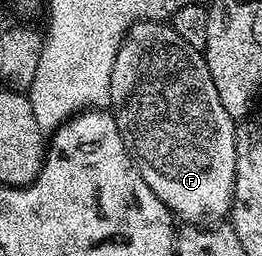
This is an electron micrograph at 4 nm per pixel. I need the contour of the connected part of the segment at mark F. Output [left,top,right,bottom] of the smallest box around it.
[109,21,237,224]

